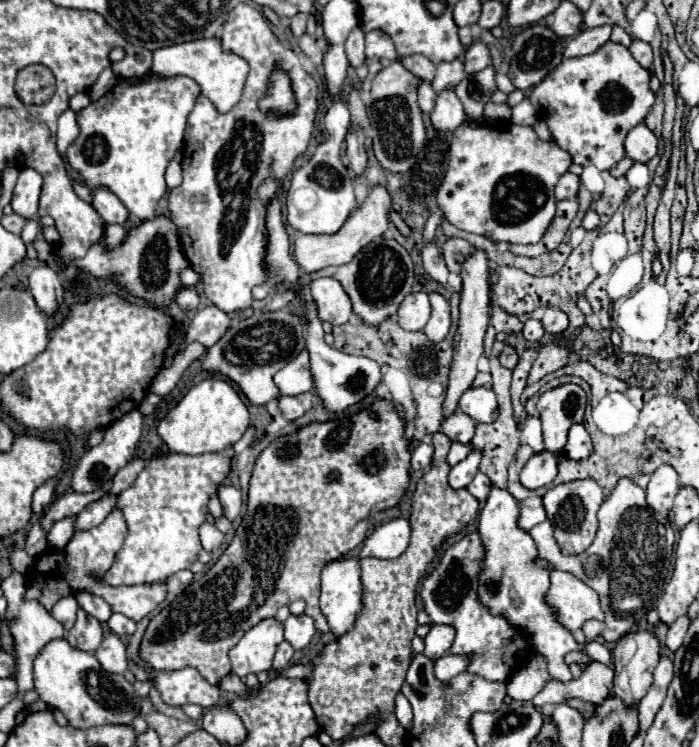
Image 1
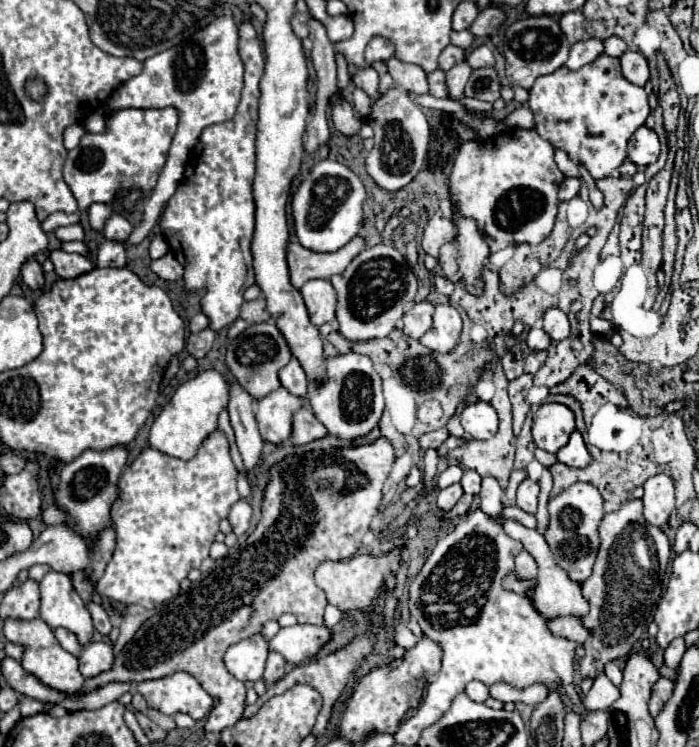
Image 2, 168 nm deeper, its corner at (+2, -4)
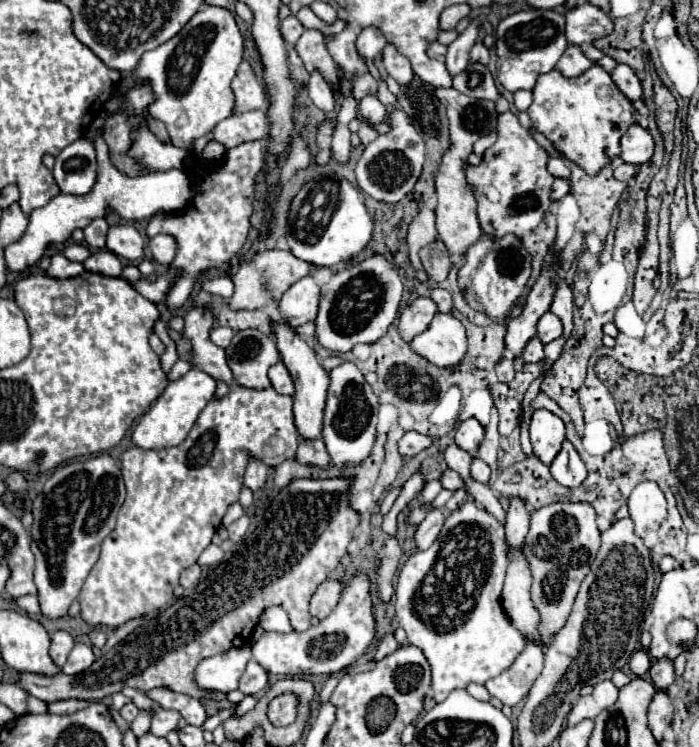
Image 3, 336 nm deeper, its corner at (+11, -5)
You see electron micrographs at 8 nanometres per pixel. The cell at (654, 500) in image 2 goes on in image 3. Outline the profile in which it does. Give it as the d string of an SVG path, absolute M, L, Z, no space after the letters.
M641 482L627 500L635 534L645 538L647 532L659 530L667 516L667 500L655 482Z

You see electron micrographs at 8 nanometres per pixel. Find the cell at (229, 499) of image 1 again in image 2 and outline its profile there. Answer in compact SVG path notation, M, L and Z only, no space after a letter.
M244 499L236 501L236 503L230 507L228 521L230 521L230 525L232 525L232 531L234 531L238 537L248 531L248 527L250 527L250 517L252 517L252 509L250 509L250 505L248 505Z

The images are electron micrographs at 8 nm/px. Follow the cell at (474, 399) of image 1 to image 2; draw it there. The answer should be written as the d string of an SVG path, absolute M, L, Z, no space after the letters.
M486 401L468 403L460 413L460 423L474 439L490 439L498 431L496 409Z

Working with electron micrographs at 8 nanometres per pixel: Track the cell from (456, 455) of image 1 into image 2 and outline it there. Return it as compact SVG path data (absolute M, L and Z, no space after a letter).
M448 465L448 467L438 475L438 487L444 489L444 487L448 487L448 485L452 485L452 483L458 483L458 481L462 479L462 473L464 473L464 469L462 469L460 465Z

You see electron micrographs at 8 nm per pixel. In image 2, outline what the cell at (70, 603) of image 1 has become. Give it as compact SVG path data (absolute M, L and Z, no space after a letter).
M58 627L58 629L54 629L54 635L56 635L56 639L60 641L60 645L62 645L66 651L70 651L70 653L74 653L74 655L78 655L78 653L82 651L82 647L78 645L76 635L74 635L72 631L68 631L68 629L64 629L64 627Z

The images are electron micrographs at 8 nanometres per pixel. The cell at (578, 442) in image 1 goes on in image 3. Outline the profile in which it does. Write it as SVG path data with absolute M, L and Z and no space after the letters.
M569 440L563 442L561 452L553 460L551 474L561 486L567 486L567 488L577 488L587 478L587 468Z

